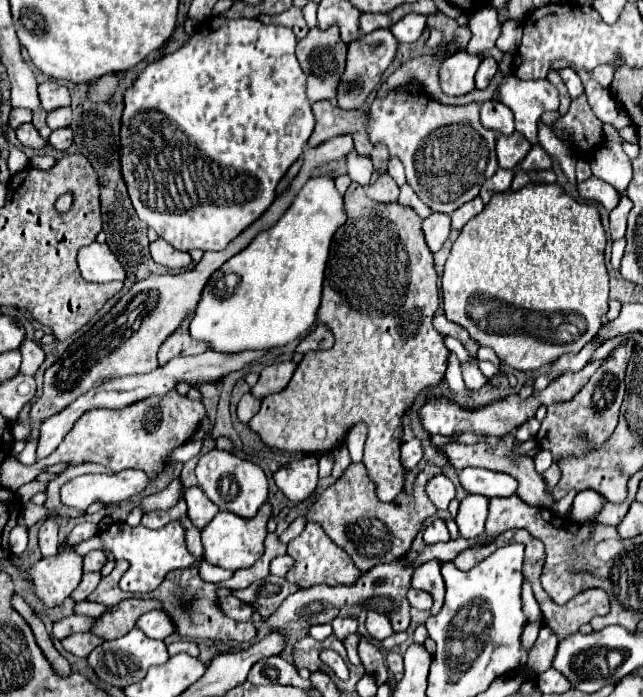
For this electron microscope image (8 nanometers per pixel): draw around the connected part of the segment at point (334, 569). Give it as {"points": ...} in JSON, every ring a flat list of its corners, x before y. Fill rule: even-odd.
{"points":[[308,522,304,532,294,538,294,542,288,544,288,554,294,558,294,568,286,574,286,578,294,584,300,584,300,588,308,588,312,584,330,584,330,586,338,586,338,584,354,584,358,580,358,576,362,574,354,562,350,560,350,556,336,546,324,532,322,526,316,522]]}

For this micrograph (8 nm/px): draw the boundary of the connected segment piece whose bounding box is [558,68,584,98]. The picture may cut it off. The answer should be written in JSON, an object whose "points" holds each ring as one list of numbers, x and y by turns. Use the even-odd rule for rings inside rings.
{"points":[[562,68,562,70,558,70,558,74,560,74,560,78,564,80,570,98,578,98,578,96,582,94,582,90,584,90,584,84,582,84,580,76,578,76,576,72,572,72,570,68]]}

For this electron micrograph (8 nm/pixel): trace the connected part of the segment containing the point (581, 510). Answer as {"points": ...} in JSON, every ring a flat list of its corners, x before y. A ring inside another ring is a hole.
{"points":[[582,490,576,494,572,510,570,510,570,520,576,524,588,524,596,526,596,516,604,508,606,498,598,494,596,490]]}

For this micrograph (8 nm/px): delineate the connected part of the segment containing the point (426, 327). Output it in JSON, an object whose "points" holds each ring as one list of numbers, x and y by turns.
{"points":[[352,182,344,194,344,210,346,222,336,230,330,246,324,296,318,310,318,320,334,332,336,342,330,350,306,354,290,384,282,392,266,396,260,412,248,422,248,426,272,448,330,454,346,442,352,426,364,422,368,426,364,466,376,486,376,496,382,502,392,502,404,492,408,474,400,460,402,418,420,392,436,388,444,380,448,368,450,350,444,344,444,336,432,326,434,312,442,304,438,274,434,270,434,254,426,246,422,234,422,218,414,208,400,202,374,202,366,196,360,184]]}

